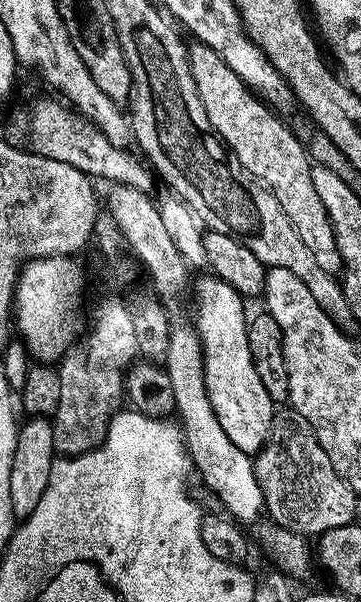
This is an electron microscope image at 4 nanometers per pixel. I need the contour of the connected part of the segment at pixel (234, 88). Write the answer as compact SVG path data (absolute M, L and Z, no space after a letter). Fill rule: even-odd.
M194 41L188 47L189 67L199 88L199 100L203 100L203 112L207 112L207 126L222 142L225 143L230 155L237 159L237 163L244 168L256 181L260 182L265 189L270 190L279 200L279 208L291 220L295 232L299 232L299 240L311 248L311 256L319 260L319 268L323 272L336 275L341 269L341 257L339 248L335 244L335 232L331 228L331 220L327 216L327 208L323 208L323 200L319 200L319 192L315 192L315 184L311 184L311 172L313 166L307 153L306 147L272 114L274 111L254 91L245 85L231 68L227 68L225 61L218 54L211 52L204 44Z

